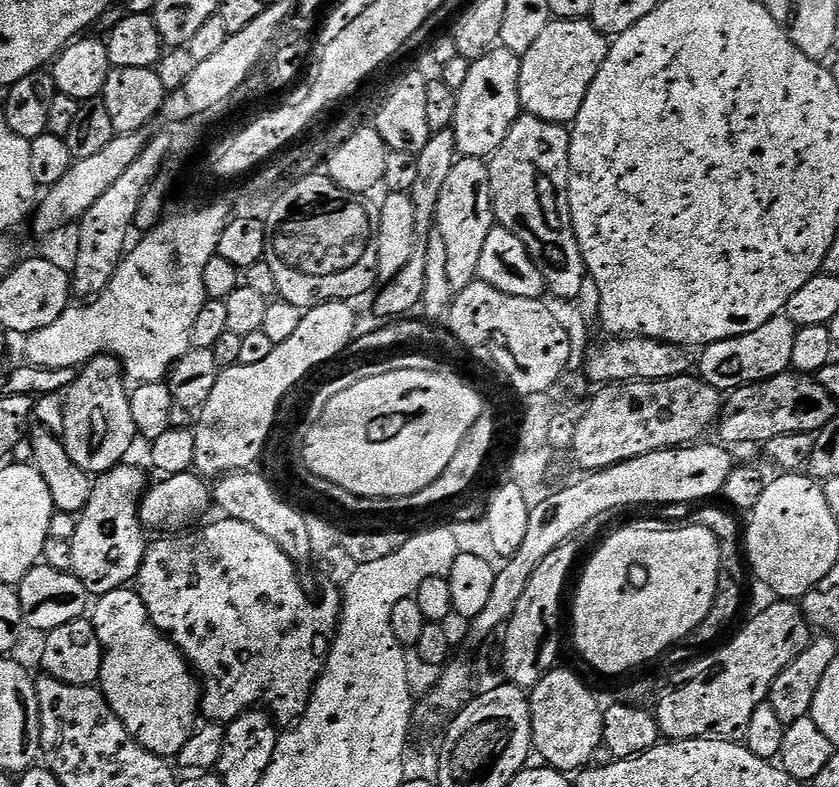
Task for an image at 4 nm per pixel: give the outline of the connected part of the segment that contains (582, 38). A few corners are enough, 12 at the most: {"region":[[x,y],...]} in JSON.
{"region":[[591,19],[557,20],[520,56],[520,107],[571,125],[606,62]]}

